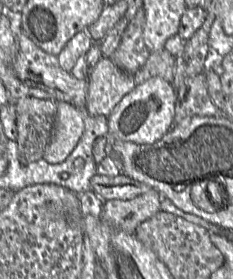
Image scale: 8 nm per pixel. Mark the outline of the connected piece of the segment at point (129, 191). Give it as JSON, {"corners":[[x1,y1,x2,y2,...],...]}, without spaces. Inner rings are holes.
{"corners":[[122,173,117,176,96,174,91,178,90,184,93,192,103,201,111,199,129,200,151,189,148,185]]}

